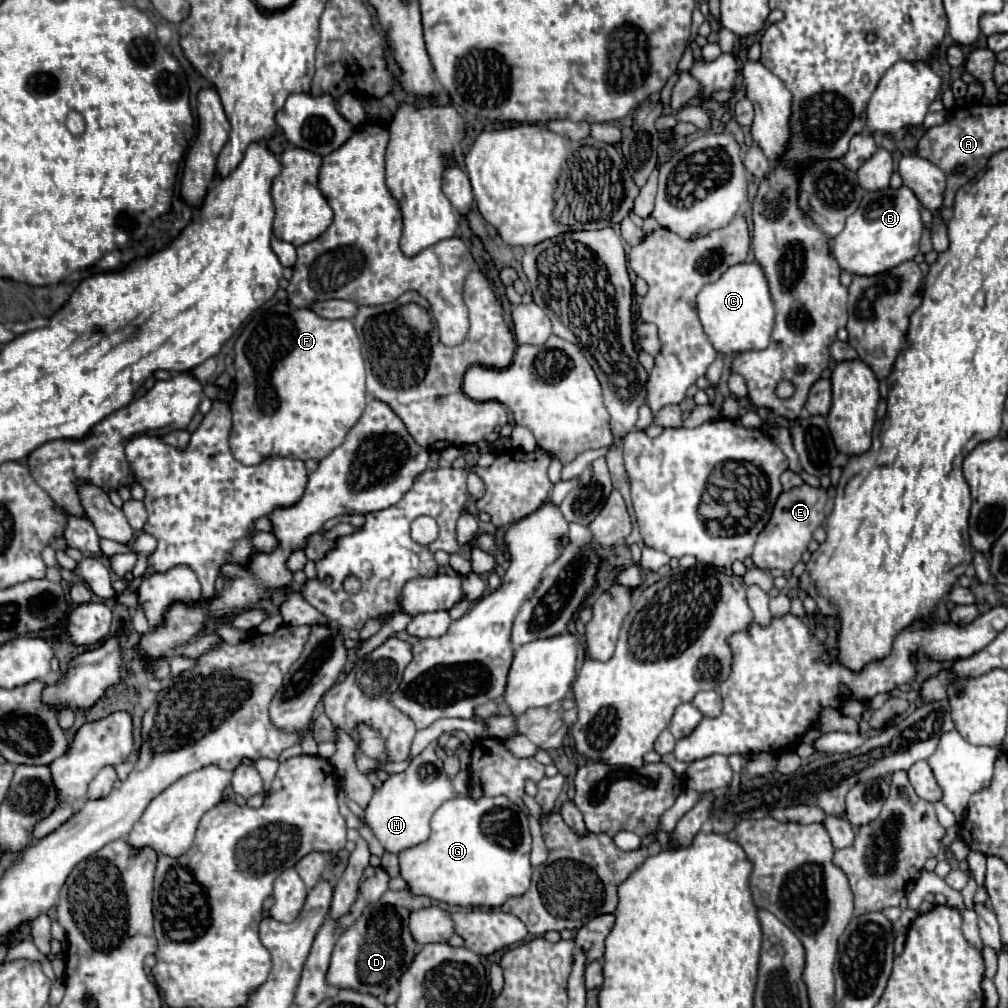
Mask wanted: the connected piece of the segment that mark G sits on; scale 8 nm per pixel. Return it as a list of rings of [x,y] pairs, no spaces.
[[[455,797],[445,801],[431,817],[431,837],[399,853],[401,877],[413,893],[427,895],[453,907],[501,907],[509,897],[523,895],[531,883],[531,833],[527,817],[507,797]]]

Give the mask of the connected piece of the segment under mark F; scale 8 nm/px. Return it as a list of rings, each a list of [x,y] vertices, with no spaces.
[[[275,303],[271,307],[261,307],[257,309],[249,321],[245,323],[241,335],[235,341],[235,379],[237,379],[237,393],[231,401],[231,413],[233,413],[233,431],[231,431],[231,451],[237,461],[243,465],[255,465],[263,457],[273,457],[273,455],[285,455],[285,457],[299,457],[301,461],[307,459],[317,459],[321,461],[327,457],[335,447],[339,447],[347,435],[347,431],[357,423],[361,417],[365,405],[367,405],[367,395],[365,395],[365,367],[363,367],[363,357],[361,357],[361,343],[355,333],[355,327],[349,319],[337,319],[329,321],[323,319],[309,309],[293,309],[287,303]]]

